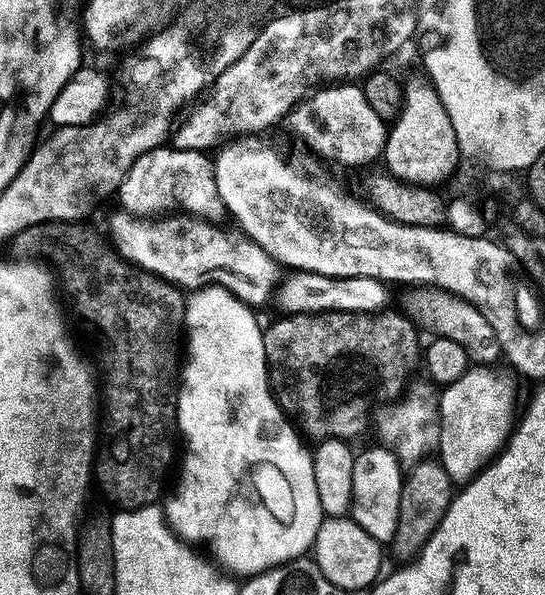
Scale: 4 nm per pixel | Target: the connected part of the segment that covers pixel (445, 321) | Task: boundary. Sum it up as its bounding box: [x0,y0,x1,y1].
[403,285,501,365]

